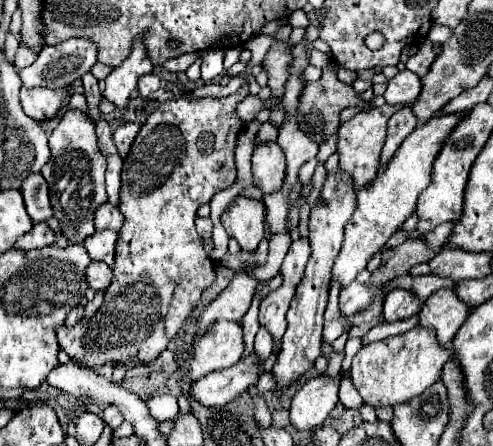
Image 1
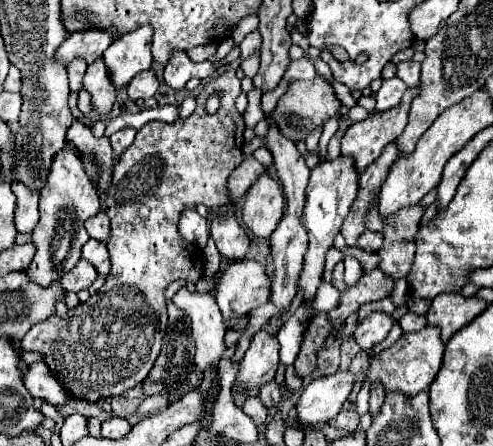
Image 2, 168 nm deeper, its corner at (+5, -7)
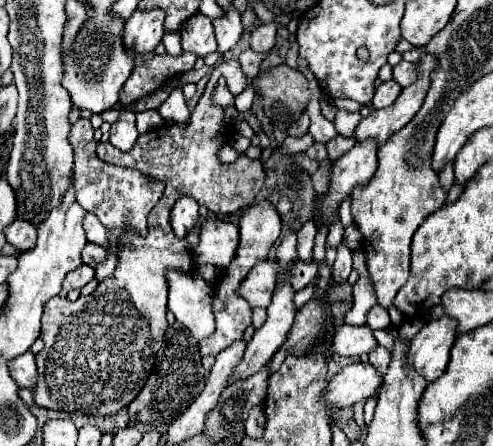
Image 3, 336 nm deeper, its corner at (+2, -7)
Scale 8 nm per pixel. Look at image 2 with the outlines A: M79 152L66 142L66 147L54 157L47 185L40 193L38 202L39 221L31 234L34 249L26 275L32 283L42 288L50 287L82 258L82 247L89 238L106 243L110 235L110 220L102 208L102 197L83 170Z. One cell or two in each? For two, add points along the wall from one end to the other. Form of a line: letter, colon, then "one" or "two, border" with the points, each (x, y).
A: two, border (101, 207), (83, 223), (86, 233), (90, 237)

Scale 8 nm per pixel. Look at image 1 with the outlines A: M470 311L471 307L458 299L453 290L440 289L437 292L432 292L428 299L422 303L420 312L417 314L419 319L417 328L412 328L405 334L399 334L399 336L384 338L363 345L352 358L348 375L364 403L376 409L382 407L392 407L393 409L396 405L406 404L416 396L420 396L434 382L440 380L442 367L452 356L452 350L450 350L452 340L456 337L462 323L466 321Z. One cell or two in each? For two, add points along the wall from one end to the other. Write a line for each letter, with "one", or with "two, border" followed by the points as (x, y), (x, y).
A: two, border (418, 327), (429, 327), (434, 333), (436, 342), (442, 347), (449, 349)

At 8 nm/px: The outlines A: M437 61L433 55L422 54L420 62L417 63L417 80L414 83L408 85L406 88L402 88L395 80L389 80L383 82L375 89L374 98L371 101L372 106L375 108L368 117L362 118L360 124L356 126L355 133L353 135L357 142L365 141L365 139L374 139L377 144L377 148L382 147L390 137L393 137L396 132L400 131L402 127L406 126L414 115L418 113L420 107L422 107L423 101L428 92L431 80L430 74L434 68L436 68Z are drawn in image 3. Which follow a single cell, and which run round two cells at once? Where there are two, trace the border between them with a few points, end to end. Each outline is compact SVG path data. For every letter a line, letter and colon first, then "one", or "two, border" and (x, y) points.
A: two, border (403, 88), (390, 106), (375, 110)

